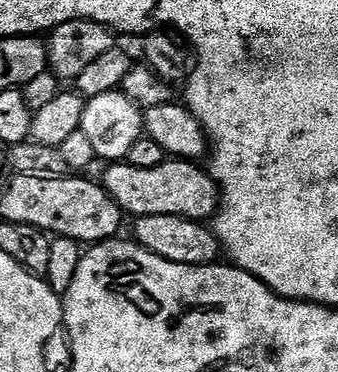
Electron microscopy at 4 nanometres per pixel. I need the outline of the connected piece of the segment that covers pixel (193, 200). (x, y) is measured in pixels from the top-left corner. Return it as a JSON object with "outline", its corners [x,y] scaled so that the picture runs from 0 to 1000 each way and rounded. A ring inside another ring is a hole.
{"outline":[[[494,430],[462,452],[402,452],[382,441],[325,441],[311,452],[314,513],[385,581],[544,581],[621,591],[648,573],[651,513],[633,478],[595,444],[562,430]]]}

